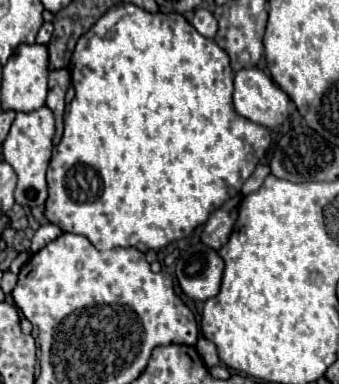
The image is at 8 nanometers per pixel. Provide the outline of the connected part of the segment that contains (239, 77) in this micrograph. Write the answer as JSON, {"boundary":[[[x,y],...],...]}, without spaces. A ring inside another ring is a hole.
{"boundary":[[[243,68],[235,74],[235,112],[265,128],[279,126],[289,116],[291,100],[263,70]]]}

